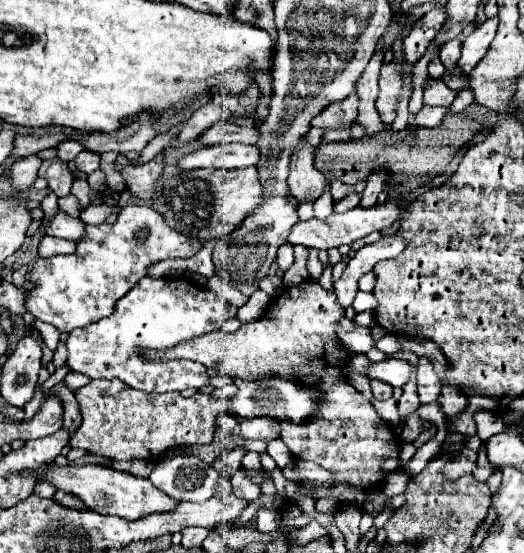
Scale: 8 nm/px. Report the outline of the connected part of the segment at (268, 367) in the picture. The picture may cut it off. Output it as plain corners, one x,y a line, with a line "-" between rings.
304,281
284,289
256,323
248,323
234,333
214,331
168,351
152,351
152,359
190,359
244,381
262,373
288,377
290,369
304,371
306,377
296,381
316,385
324,401
318,403
318,413
302,425
280,421
282,441
288,445
292,457
310,459
330,469
336,475
334,485
350,483
370,489
372,485
380,485
390,469
400,469
400,443
390,425
378,417
374,405
342,379
346,353
336,337
336,325
342,317
344,309
336,303
336,293
328,293
320,283

